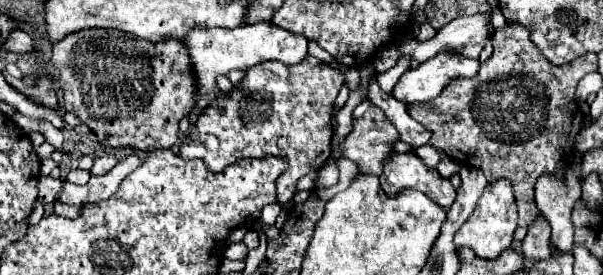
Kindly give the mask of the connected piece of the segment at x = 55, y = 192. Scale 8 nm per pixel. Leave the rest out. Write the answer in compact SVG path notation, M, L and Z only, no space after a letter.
M40 177L38 179L38 201L42 205L46 203L56 203L58 201L58 195L62 193L62 187L64 187L64 181L62 179L52 179L52 177Z

